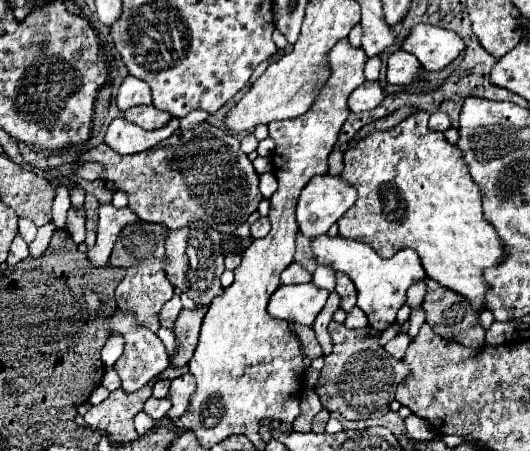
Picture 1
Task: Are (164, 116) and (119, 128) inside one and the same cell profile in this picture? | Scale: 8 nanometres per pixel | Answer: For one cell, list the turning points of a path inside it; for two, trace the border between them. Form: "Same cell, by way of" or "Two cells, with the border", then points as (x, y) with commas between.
Two cells, with the border (124, 116), (130, 123), (135, 123), (149, 132), (166, 127), (173, 117)

